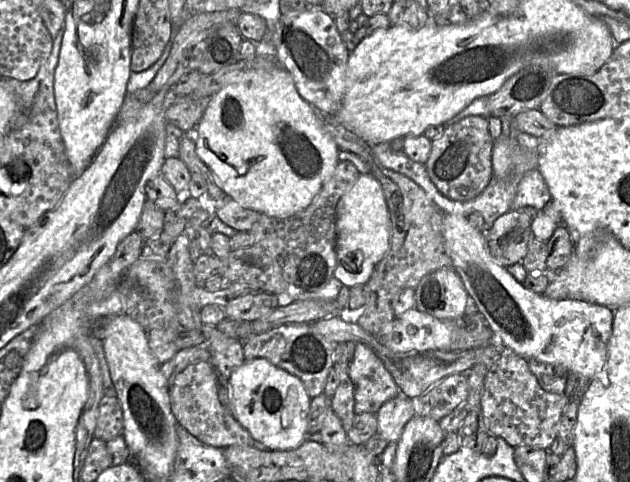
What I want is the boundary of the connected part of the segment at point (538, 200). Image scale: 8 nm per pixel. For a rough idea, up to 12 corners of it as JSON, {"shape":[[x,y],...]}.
{"shape":[[537,169],[518,182],[511,210],[540,211],[551,199]]}

